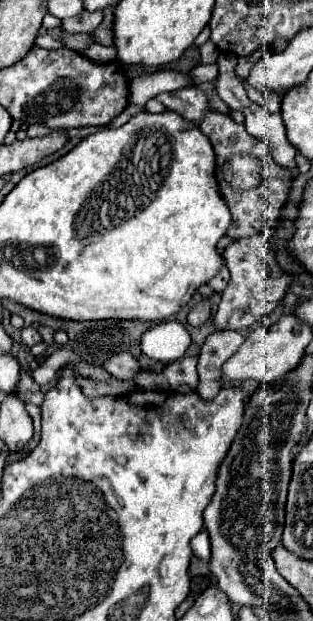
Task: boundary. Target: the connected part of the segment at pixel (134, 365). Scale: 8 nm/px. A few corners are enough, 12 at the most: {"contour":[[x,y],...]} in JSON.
{"contour":[[116,353],[104,369],[116,379],[132,379],[138,361]]}

